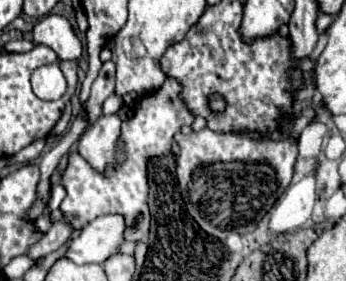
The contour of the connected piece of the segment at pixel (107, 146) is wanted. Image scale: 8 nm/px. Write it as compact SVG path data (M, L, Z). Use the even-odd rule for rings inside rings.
M102 115L96 123L92 123L78 141L78 153L98 171L104 171L110 163L120 163L124 153L118 151L120 137L120 117L118 115Z

